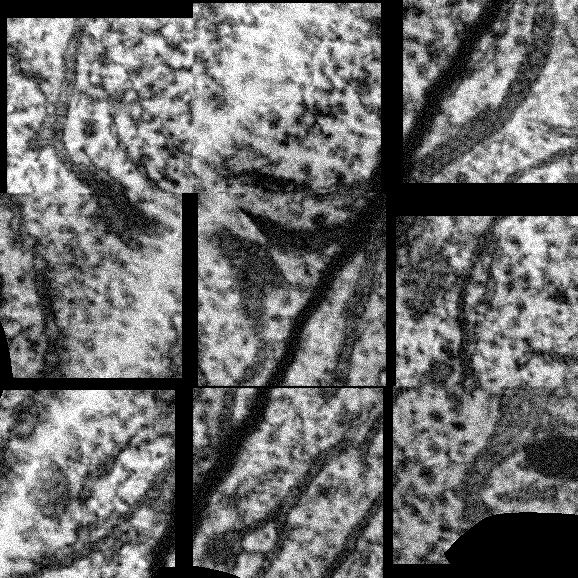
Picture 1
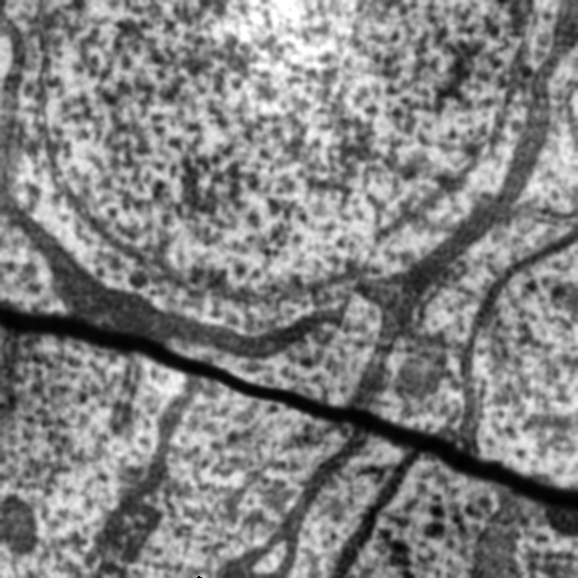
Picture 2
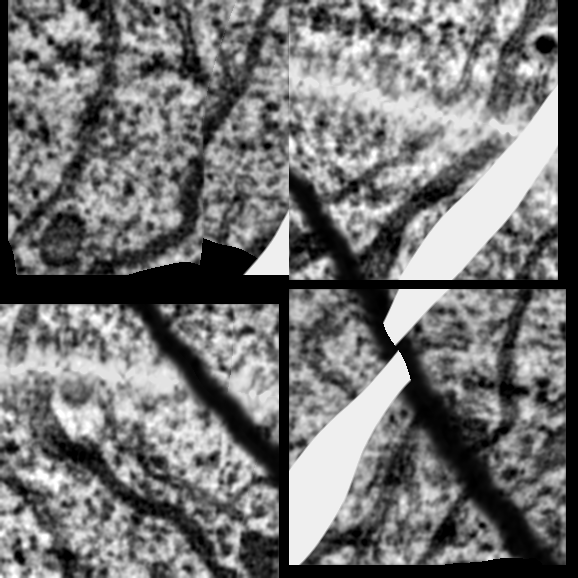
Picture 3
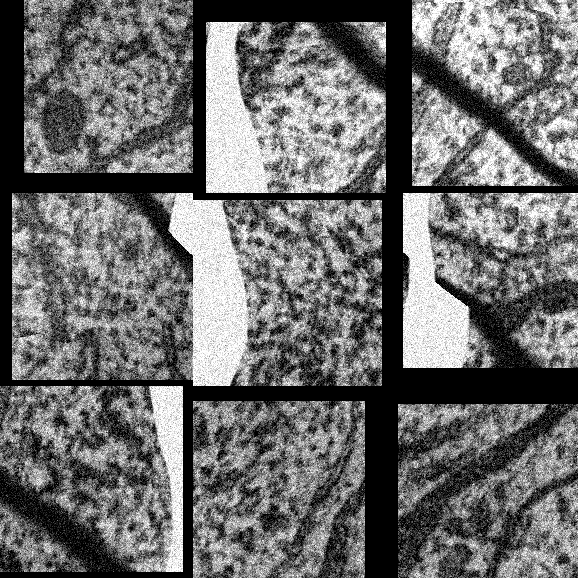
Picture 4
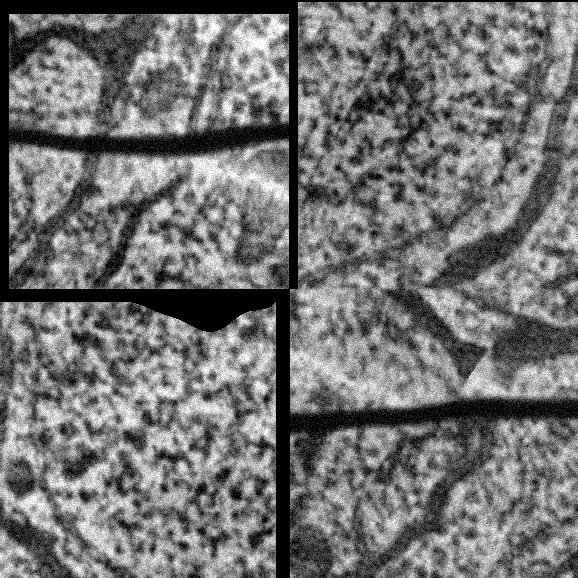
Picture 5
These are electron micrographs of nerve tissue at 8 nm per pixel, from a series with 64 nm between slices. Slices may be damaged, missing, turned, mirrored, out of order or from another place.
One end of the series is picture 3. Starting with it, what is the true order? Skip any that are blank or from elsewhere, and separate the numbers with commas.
3, 4, 5, 1, 2

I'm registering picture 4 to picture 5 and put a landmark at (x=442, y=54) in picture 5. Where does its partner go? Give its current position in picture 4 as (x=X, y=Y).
(x=237, y=453)

